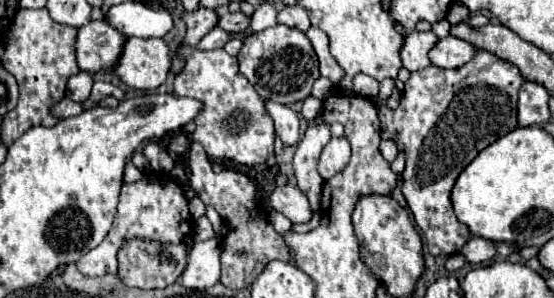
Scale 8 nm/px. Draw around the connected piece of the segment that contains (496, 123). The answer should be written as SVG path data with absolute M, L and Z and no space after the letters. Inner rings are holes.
M477 50L477 56L461 68L455 70L429 68L423 72L413 72L409 82L405 82L403 98L397 110L381 106L375 100L381 118L381 130L383 130L381 136L383 138L395 136L399 142L399 150L409 150L407 166L403 172L403 196L415 216L417 228L427 238L427 246L433 256L457 254L461 246L471 238L469 228L459 224L459 220L453 214L453 206L449 198L451 188L455 184L455 178L461 174L461 170L483 148L487 148L489 144L493 144L495 140L517 128L517 92L523 82L525 78L517 70L517 66L513 66L511 62L503 62L495 54L489 54L487 50Z

